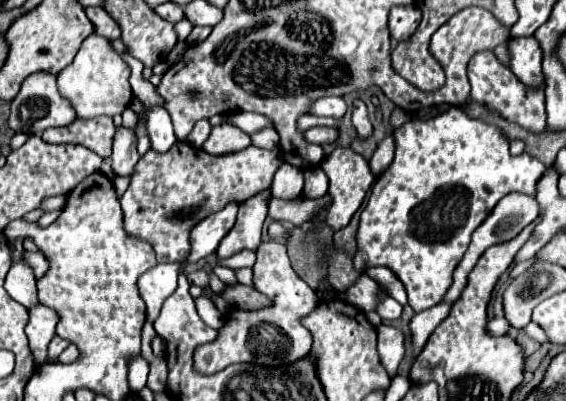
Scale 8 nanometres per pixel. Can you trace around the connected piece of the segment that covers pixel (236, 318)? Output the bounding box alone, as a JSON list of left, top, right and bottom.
[194,242,318,372]

